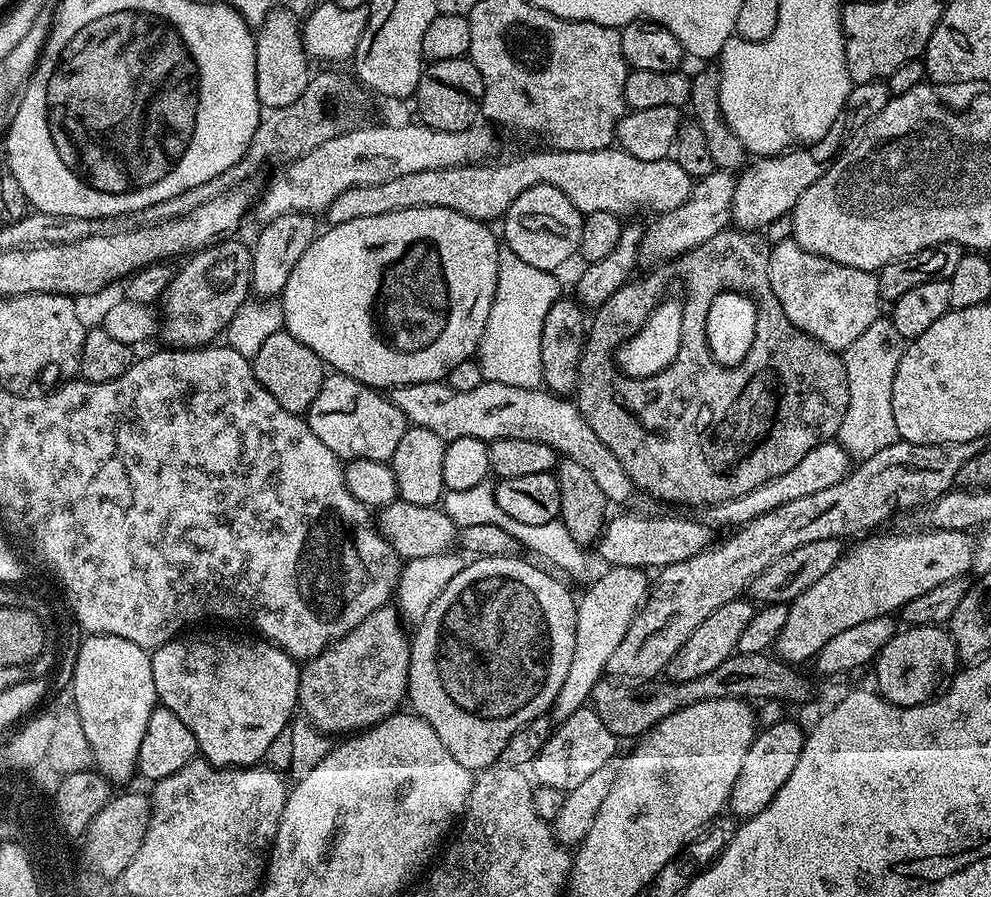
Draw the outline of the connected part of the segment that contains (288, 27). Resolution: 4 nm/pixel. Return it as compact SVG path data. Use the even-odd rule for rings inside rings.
M291 7L272 9L268 17L255 29L256 38L256 89L261 105L265 109L290 106L306 90L310 79L308 63L310 57L304 48L301 32L302 20Z

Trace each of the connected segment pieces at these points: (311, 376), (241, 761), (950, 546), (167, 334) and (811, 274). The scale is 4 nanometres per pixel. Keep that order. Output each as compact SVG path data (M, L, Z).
M287 330L270 335L259 347L258 354L251 359L256 380L270 394L282 410L290 410L297 414L307 413L308 407L318 398L318 390L322 390L322 382L326 375L324 361L310 350L310 346L302 346L298 338L294 338Z
M192 636L184 639L166 642L151 653L157 701L186 722L196 739L199 755L215 768L256 766L271 750L272 743L285 735L297 715L301 665L263 638L231 640L228 636Z
M915 531L909 536L873 535L856 542L861 544L854 545L849 552L847 549L829 572L788 605L786 626L782 626L782 634L778 634L774 645L775 655L800 666L803 660L816 657L834 634L842 634L842 630L850 630L858 622L895 613L895 608L903 609L918 594L926 594L926 590L934 590L934 586L967 573L972 564L968 532Z
M237 238L221 240L183 261L162 297L162 336L172 348L203 348L225 331L252 291L252 250Z
M791 238L771 245L769 282L780 303L783 319L794 322L796 329L837 354L849 348L882 316L877 273L842 266L830 258L810 254Z

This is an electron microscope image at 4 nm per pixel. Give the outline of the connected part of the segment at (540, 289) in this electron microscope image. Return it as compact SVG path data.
M506 246L501 247L498 258L498 282L494 302L490 306L490 318L486 318L486 330L480 339L478 363L485 380L502 382L506 386L522 386L523 388L539 388L542 384L542 326L546 322L546 314L556 300L561 299L560 284L557 277L546 270L538 270L538 266L529 266L518 258Z

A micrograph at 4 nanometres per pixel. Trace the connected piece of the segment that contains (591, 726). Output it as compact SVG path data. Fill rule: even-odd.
M591 706L574 710L570 718L559 721L553 727L552 737L532 761L530 768L534 773L535 783L554 786L554 790L562 790L567 794L570 790L574 790L574 786L586 782L586 778L590 778L594 770L602 770L613 763L612 755L616 752L616 744L618 744L617 736L606 730L606 722L598 718L598 714Z

